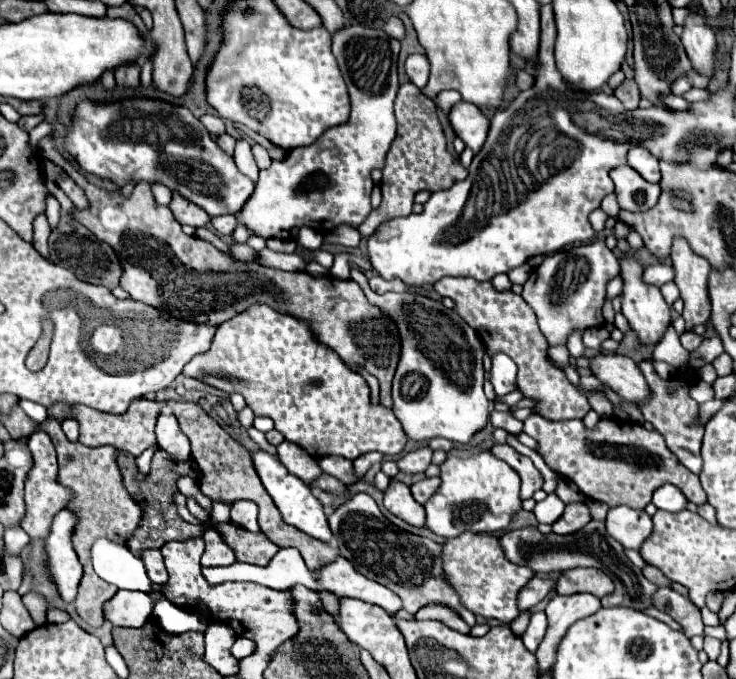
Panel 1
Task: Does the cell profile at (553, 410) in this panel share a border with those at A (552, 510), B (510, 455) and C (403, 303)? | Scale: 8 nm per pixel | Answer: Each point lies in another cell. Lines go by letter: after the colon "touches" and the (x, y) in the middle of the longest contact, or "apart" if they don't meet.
A: apart
B: apart
C: touches (472, 329)

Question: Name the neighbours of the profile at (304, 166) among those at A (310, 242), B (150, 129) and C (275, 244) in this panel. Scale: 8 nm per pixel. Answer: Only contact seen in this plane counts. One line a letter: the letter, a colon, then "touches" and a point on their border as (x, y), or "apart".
A: touches (309, 227)
B: touches (248, 200)
C: touches (280, 238)

